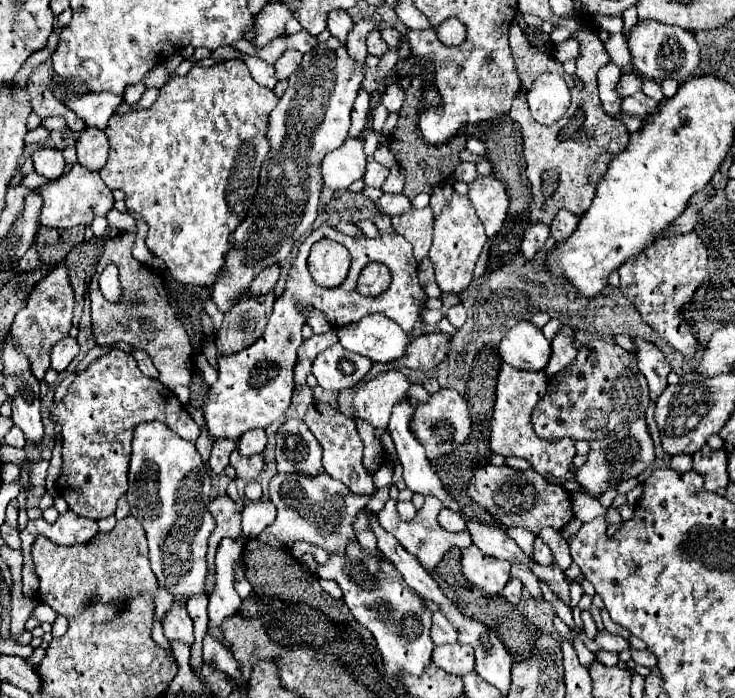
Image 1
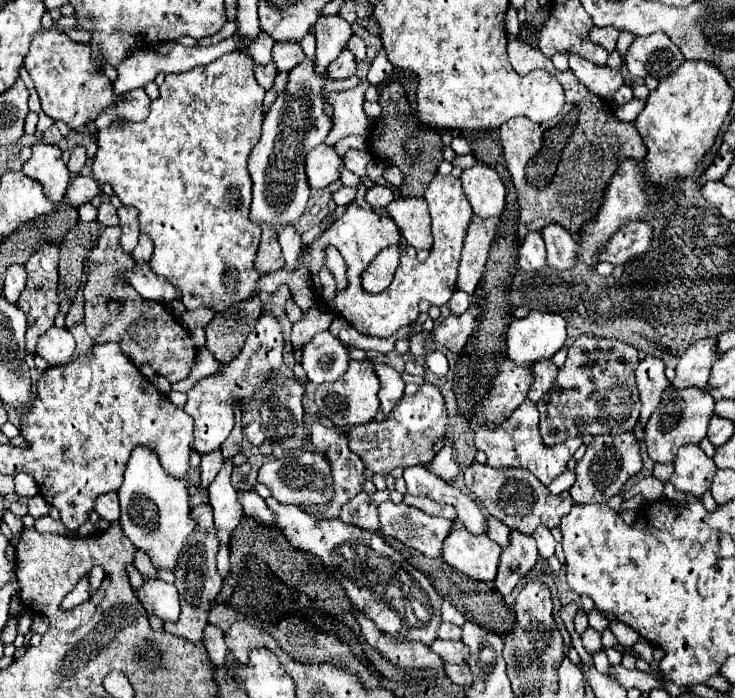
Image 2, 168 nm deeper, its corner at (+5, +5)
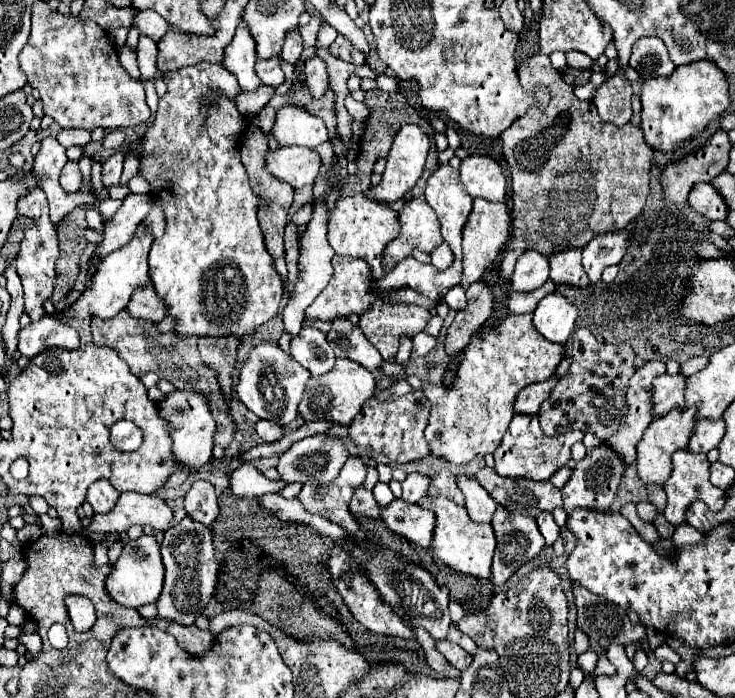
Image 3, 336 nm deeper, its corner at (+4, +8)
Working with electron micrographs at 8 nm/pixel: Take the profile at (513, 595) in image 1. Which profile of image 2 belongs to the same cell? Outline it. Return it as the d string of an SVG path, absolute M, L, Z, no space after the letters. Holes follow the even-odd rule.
M511 529L511 543L507 551L501 553L499 571L495 579L495 587L501 595L509 595L519 579L539 561L539 551L535 547L533 535L523 535Z

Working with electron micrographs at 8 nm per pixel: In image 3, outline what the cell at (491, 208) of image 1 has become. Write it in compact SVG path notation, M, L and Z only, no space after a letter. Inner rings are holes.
M468 156L460 164L460 180L472 198L504 202L506 178L490 156Z

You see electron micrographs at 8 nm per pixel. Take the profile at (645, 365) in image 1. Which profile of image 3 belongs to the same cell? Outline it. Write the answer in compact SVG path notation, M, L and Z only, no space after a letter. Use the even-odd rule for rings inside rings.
M650 360L642 368L638 368L630 380L626 396L630 410L624 416L622 428L612 438L608 438L608 444L616 452L620 452L620 456L624 456L626 464L632 464L636 460L636 444L640 442L646 426L652 422L652 382L664 372L664 362Z

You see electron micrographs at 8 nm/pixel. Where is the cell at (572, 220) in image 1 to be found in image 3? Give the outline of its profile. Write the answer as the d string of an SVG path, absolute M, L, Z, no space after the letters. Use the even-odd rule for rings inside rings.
M566 248L554 252L550 256L550 278L556 284L574 284L584 288L588 284L588 274L584 274L582 268L582 250Z

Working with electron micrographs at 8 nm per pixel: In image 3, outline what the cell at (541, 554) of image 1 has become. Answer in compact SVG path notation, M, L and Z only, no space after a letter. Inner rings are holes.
M542 512L542 514L536 518L536 522L538 522L538 528L540 528L540 532L542 532L544 540L546 540L546 546L552 546L552 544L560 538L560 528L556 526L552 514Z

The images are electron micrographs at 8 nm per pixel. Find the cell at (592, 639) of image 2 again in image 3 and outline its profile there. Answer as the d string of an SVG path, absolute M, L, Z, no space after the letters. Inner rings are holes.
M588 648L584 654L578 656L578 664L580 668L584 668L584 674L590 674L596 668L596 662L598 662L598 654L594 648Z

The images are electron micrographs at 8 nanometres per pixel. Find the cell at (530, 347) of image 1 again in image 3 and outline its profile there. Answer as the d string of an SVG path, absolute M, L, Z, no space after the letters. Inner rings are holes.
M548 294L538 302L532 324L546 340L566 344L574 330L576 318L576 308L568 300L564 300L564 296Z

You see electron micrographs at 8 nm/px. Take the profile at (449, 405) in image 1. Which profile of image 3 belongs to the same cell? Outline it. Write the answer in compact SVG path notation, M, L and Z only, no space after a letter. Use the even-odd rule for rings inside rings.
M410 392L406 396L388 398L384 402L372 398L364 404L360 416L352 420L348 426L348 438L362 448L370 448L382 456L386 456L394 464L406 464L430 454L430 448L424 438L424 430L428 426L430 416L430 402L422 392Z

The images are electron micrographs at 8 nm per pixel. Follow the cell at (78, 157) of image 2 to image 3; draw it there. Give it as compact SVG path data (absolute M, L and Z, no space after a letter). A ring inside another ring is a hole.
M68 162L62 170L62 176L60 176L60 184L66 192L78 192L80 190L80 184L82 184L82 172L78 168L78 162Z

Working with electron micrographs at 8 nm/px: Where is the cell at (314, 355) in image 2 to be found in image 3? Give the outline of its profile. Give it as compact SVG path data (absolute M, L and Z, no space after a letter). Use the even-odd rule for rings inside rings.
M304 326L296 338L292 338L292 358L308 368L314 378L320 378L322 374L330 372L334 368L336 356L326 340L326 334L322 334L318 328Z

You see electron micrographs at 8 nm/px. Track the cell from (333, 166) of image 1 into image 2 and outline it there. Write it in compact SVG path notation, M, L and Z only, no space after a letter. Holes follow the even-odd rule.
M319 145L311 149L305 157L305 173L311 189L323 189L331 181L339 179L339 169L343 167L343 159L329 145Z

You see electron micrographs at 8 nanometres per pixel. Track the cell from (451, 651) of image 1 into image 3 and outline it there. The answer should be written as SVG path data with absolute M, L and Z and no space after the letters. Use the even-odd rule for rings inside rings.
M440 640L436 642L436 648L450 660L450 664L454 664L456 668L464 670L468 668L468 664L472 662L472 656L468 652L464 652L464 648L460 648L458 644L452 644L448 640Z

